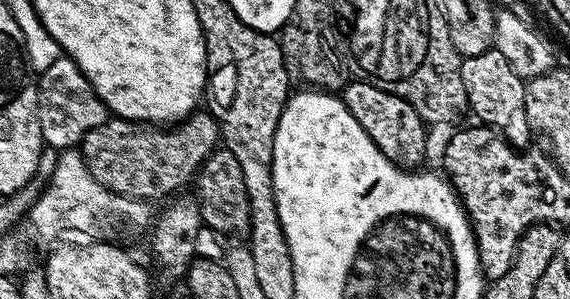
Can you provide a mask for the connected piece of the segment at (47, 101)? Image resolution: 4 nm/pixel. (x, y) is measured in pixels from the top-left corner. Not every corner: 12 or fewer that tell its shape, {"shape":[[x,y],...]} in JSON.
{"shape":[[69,56],[37,77],[43,145],[70,150],[107,123]]}

